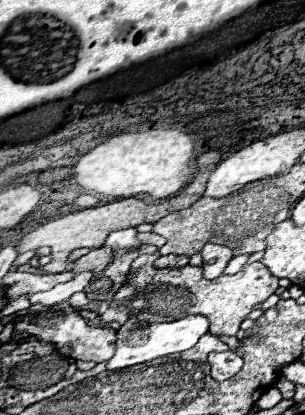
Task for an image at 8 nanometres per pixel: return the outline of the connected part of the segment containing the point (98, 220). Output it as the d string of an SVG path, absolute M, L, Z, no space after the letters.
M210 151L210 153L204 153L198 157L198 165L200 169L196 171L194 179L190 185L186 185L184 189L178 191L178 195L174 197L166 197L166 199L156 199L156 201L144 201L144 199L118 199L118 201L110 201L106 205L96 205L96 207L90 207L90 209L82 209L82 211L74 211L74 213L68 213L60 219L54 219L54 221L48 221L40 227L36 227L34 231L30 231L28 235L24 235L18 245L16 245L16 251L18 253L26 253L30 249L34 251L40 251L44 247L50 249L50 257L52 261L48 265L42 265L40 269L44 273L62 273L68 269L68 257L74 249L80 249L80 247L88 247L88 249L96 249L96 247L102 247L108 233L112 231L118 231L118 229L128 229L128 227L136 227L140 223L156 223L158 219L162 219L164 215L168 213L174 213L174 211L180 211L180 209L186 209L190 207L194 201L198 201L206 189L206 179L210 175L210 171L218 165L220 161L220 155L216 151Z

